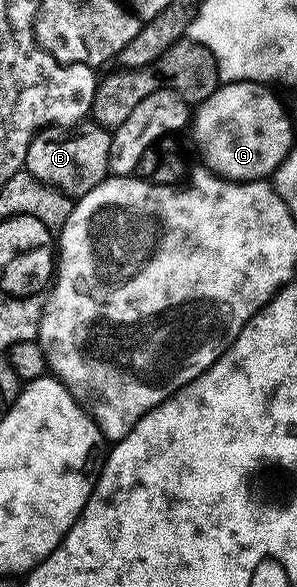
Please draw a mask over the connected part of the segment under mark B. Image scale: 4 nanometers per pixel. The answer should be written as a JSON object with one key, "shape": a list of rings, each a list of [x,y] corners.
{"shape":[[[83,122],[66,130],[44,130],[29,146],[25,170],[64,196],[84,196],[107,179],[111,171],[111,138],[108,129],[94,122]]]}

